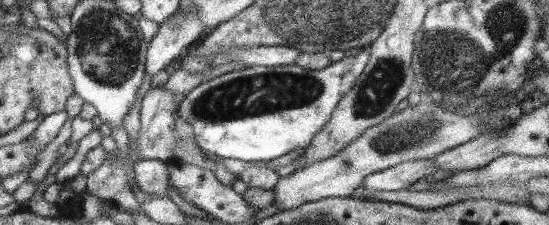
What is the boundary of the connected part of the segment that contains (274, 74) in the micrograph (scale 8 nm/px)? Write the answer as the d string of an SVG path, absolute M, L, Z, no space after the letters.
M370 45L360 47L357 55L344 56L340 61L331 63L324 69L304 69L303 66L280 65L250 66L233 70L226 75L207 79L205 83L192 89L187 99L181 101L177 115L188 121L194 129L195 141L206 154L231 160L250 162L269 162L286 155L289 151L308 147L312 139L324 129L338 103L355 87L356 81L364 73L371 59Z

